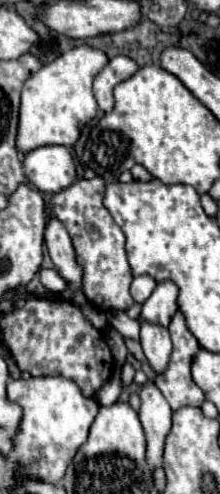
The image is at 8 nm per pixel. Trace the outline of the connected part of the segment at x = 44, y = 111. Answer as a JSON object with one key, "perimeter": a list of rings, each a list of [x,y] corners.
{"perimeter":[[[80,44],[32,74],[22,88],[16,148],[30,152],[48,144],[72,146],[80,138],[82,126],[86,126],[96,116],[98,104],[92,94],[92,82],[106,64],[108,56],[104,50]]]}

